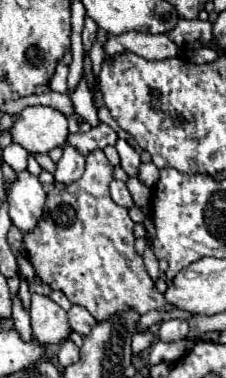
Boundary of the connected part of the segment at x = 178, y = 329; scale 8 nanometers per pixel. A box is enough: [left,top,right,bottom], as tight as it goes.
[159,318,189,342]

